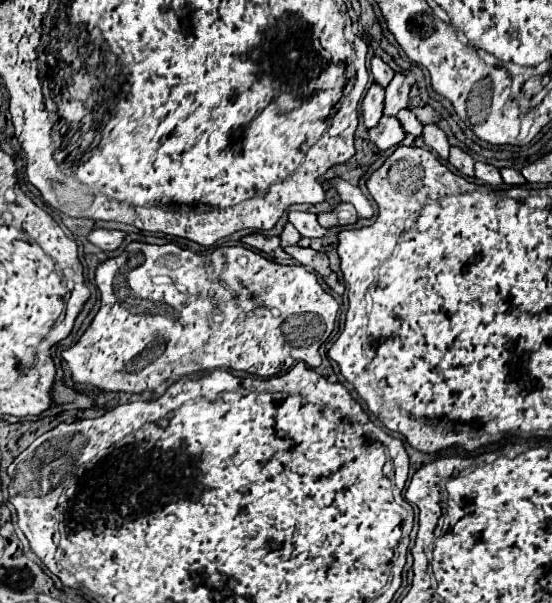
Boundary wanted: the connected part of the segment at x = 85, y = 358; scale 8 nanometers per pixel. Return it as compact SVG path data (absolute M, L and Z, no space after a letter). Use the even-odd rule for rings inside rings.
M133 240L119 256L97 264L95 284L101 292L101 308L77 344L63 350L73 382L93 394L147 394L155 392L163 382L173 384L175 380L191 378L183 376L203 372L191 378L197 380L217 368L249 372L261 378L285 374L295 362L317 368L321 364L319 346L325 334L329 338L333 332L341 306L321 288L317 276L303 266L285 266L241 246L221 246L203 256L171 242L157 246ZM171 368L181 368L181 374L169 374Z

